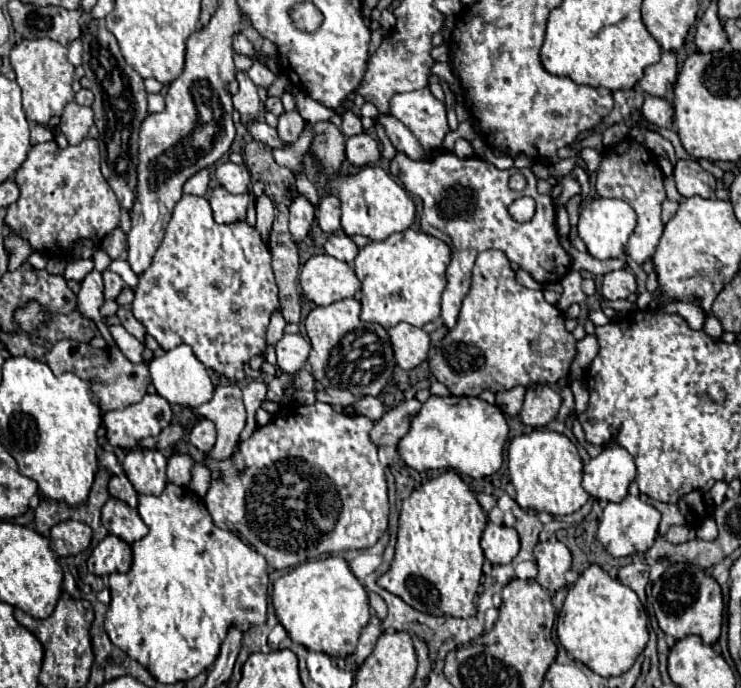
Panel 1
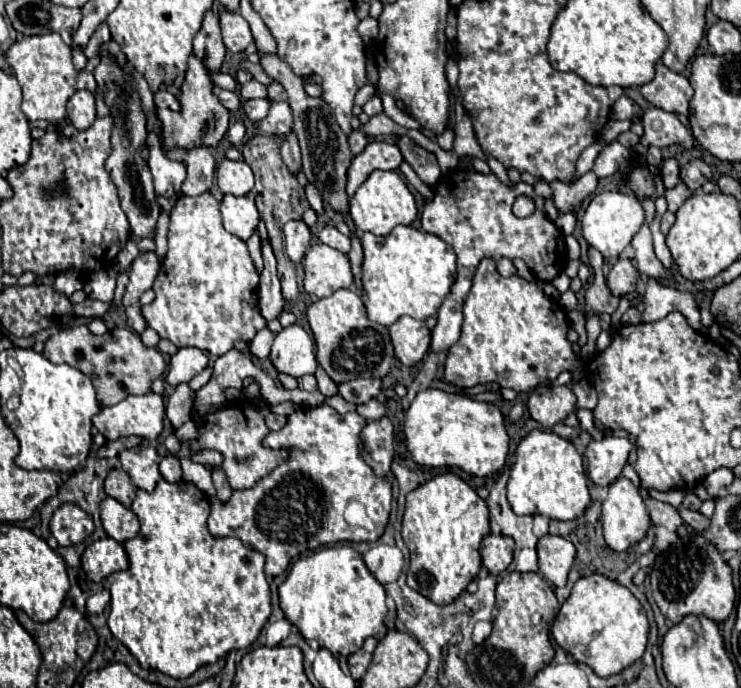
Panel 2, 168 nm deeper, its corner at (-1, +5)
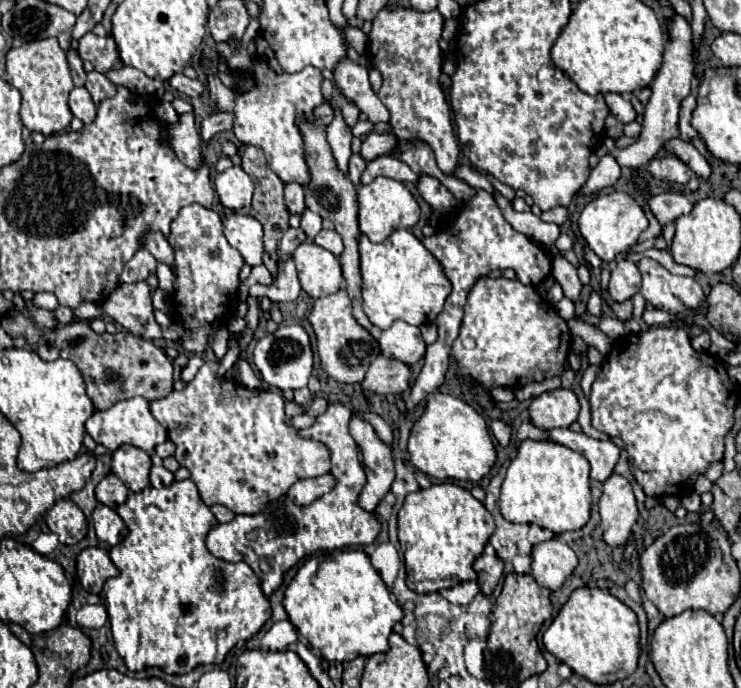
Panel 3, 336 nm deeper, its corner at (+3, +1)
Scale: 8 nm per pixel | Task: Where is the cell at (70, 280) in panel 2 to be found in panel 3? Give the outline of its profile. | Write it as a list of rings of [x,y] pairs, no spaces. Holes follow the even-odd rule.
[[[38,292],[34,296],[34,302],[36,306],[40,308],[46,308],[46,310],[56,310],[60,304],[58,304],[58,298],[52,294],[52,292]]]

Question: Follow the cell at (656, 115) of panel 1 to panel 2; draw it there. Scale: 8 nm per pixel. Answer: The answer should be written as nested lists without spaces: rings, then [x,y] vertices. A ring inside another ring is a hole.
[[[650,106],[644,110],[642,124],[644,124],[644,136],[642,136],[640,144],[644,144],[644,146],[652,144],[658,148],[666,148],[672,144],[680,144],[686,150],[696,146],[692,132],[672,112],[664,112],[660,108]]]

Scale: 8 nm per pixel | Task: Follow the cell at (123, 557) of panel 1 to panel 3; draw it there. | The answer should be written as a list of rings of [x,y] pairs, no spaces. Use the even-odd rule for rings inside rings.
[[[86,548],[78,554],[78,578],[84,590],[98,594],[104,586],[104,582],[118,574],[118,568],[110,560],[110,554],[106,548]]]

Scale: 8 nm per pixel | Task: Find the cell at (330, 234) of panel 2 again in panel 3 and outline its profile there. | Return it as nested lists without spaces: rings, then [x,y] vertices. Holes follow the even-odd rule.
[[[320,230],[320,234],[314,238],[314,244],[330,250],[334,256],[340,256],[344,250],[340,234],[336,234],[334,230]]]

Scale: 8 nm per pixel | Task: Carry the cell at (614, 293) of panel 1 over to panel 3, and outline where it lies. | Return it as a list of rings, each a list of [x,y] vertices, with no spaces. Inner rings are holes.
[[[620,260],[610,272],[608,292],[616,302],[624,302],[632,298],[640,290],[640,272],[634,262]]]

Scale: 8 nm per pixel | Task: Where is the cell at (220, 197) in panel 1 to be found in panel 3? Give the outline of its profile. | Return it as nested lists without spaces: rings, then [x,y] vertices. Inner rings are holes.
[[[232,212],[224,220],[224,236],[250,266],[262,264],[262,226],[250,214]]]

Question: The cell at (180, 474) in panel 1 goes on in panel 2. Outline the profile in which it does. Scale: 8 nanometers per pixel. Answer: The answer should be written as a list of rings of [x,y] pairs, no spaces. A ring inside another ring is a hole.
[[[168,454],[162,458],[160,462],[160,474],[162,478],[166,478],[168,482],[180,482],[182,480],[182,468],[180,468],[180,462],[176,456]]]

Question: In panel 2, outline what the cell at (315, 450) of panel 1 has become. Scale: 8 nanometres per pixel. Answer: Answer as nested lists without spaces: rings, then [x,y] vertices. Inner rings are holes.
[[[302,406],[302,408],[298,408],[294,414],[288,416],[288,424],[286,424],[282,430],[270,432],[270,434],[264,438],[264,446],[268,446],[268,448],[292,448],[288,462],[280,464],[274,472],[270,472],[266,478],[262,478],[254,488],[242,490],[242,492],[234,492],[232,498],[230,498],[228,502],[224,502],[224,504],[220,504],[216,498],[212,498],[212,500],[210,500],[212,512],[210,512],[210,518],[208,518],[208,530],[210,530],[210,534],[216,536],[216,538],[226,538],[226,536],[230,536],[230,538],[240,538],[240,540],[244,542],[244,546],[252,546],[254,550],[262,552],[262,554],[266,556],[266,566],[264,566],[266,576],[278,576],[278,574],[282,574],[296,556],[300,556],[300,554],[304,554],[304,552],[312,552],[312,550],[316,550],[318,546],[324,546],[324,544],[334,544],[334,542],[376,542],[376,540],[382,536],[382,532],[384,532],[384,528],[386,528],[386,522],[388,522],[388,516],[390,516],[392,488],[390,488],[388,480],[386,480],[386,478],[378,478],[378,476],[372,472],[372,468],[370,468],[370,466],[362,460],[362,456],[360,456],[358,436],[360,436],[360,430],[362,430],[364,426],[366,426],[366,420],[364,420],[362,416],[358,416],[356,412],[338,414],[338,412],[336,412],[334,408],[330,408],[330,406],[314,406],[314,408]]]

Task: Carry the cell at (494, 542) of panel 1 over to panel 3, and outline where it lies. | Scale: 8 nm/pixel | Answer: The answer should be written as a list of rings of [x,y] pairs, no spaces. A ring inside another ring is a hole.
[[[480,554],[474,562],[474,570],[478,574],[480,590],[488,596],[504,574],[504,562],[498,558],[498,554]]]

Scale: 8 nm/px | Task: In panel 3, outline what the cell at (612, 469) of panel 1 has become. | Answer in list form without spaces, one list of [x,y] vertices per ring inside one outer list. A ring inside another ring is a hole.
[[[554,428],[550,430],[550,438],[554,438],[558,444],[572,448],[574,452],[582,454],[590,462],[590,478],[604,482],[612,476],[618,458],[620,448],[610,440],[594,440],[586,434],[572,432],[568,428]]]

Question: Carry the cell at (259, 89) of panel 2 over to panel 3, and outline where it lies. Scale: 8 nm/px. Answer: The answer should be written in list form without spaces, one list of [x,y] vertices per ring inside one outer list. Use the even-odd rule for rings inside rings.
[[[216,74],[208,76],[208,88],[210,88],[210,98],[218,110],[232,110],[234,108],[236,94],[230,88],[226,88]]]

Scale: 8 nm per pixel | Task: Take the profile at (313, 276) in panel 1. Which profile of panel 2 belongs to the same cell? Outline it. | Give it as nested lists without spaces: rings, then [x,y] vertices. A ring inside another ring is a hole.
[[[326,244],[310,246],[302,264],[306,266],[304,288],[310,296],[326,298],[340,288],[350,288],[354,282],[348,256]]]

